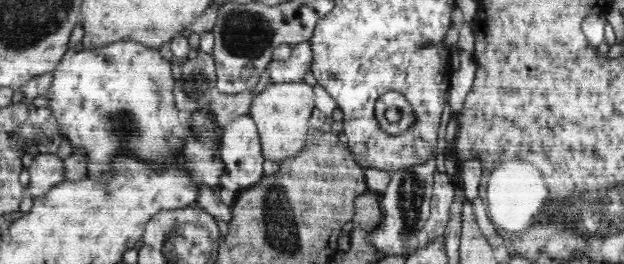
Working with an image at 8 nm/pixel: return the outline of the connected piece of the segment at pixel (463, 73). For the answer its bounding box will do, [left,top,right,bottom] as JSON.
[448,49,477,118]

